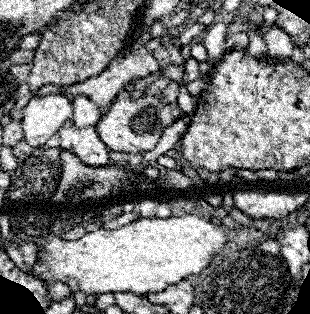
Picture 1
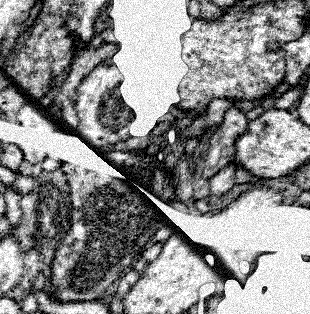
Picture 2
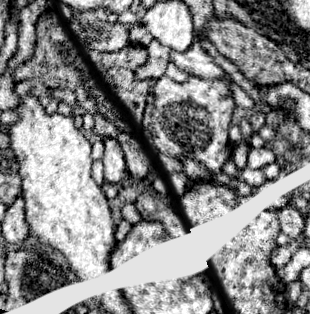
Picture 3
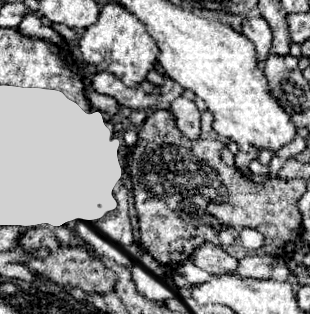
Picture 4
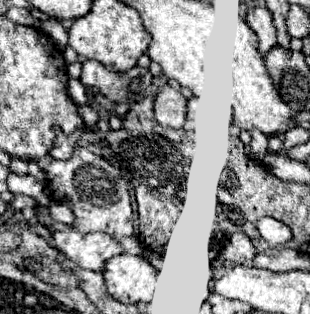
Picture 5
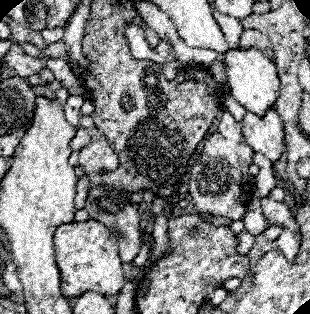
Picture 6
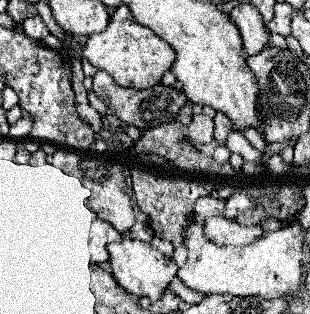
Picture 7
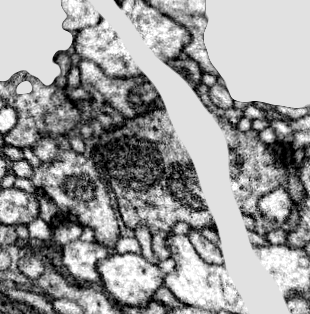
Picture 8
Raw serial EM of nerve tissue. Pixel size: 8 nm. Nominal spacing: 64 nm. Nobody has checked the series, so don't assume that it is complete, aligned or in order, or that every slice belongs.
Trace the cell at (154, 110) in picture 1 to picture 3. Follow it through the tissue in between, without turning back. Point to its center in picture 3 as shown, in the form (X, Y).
(188, 118)

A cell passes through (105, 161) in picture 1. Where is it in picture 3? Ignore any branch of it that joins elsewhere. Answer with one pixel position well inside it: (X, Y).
(153, 67)

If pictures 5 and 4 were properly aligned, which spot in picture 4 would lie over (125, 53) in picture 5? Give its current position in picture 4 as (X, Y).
(133, 64)

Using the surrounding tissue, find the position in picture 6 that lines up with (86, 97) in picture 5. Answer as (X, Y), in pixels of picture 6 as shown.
(149, 230)

